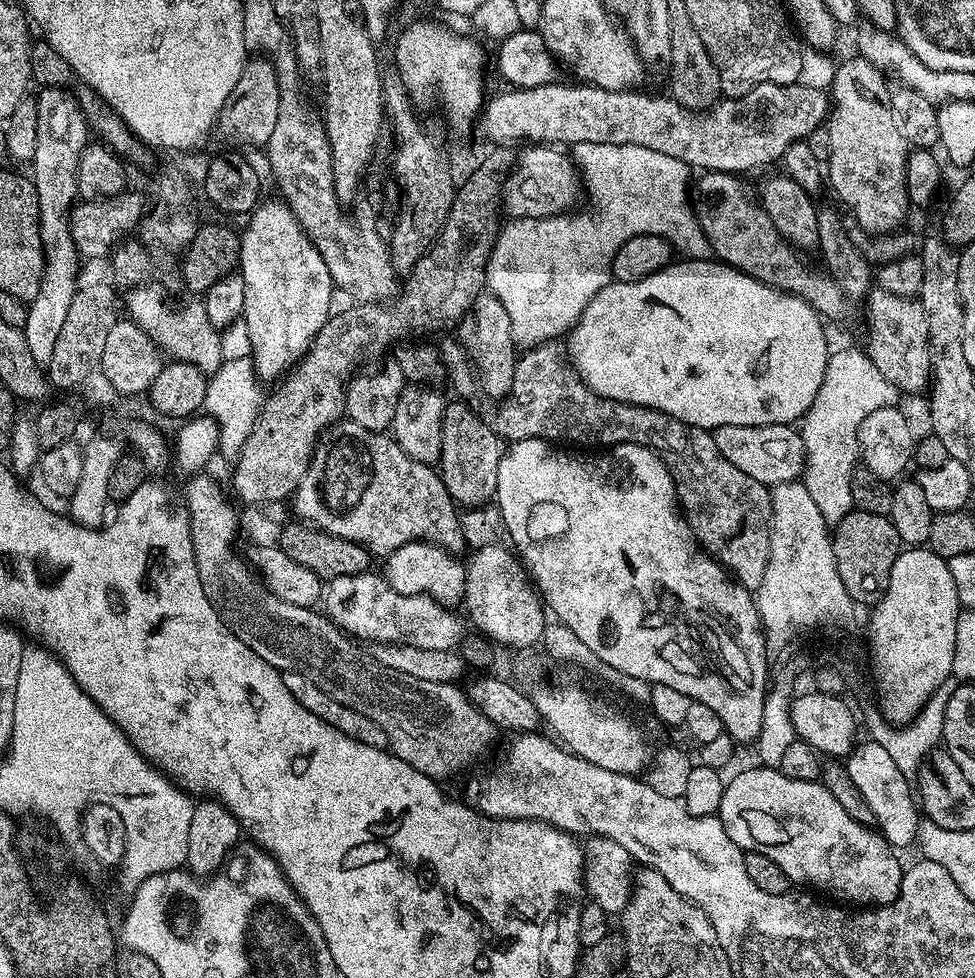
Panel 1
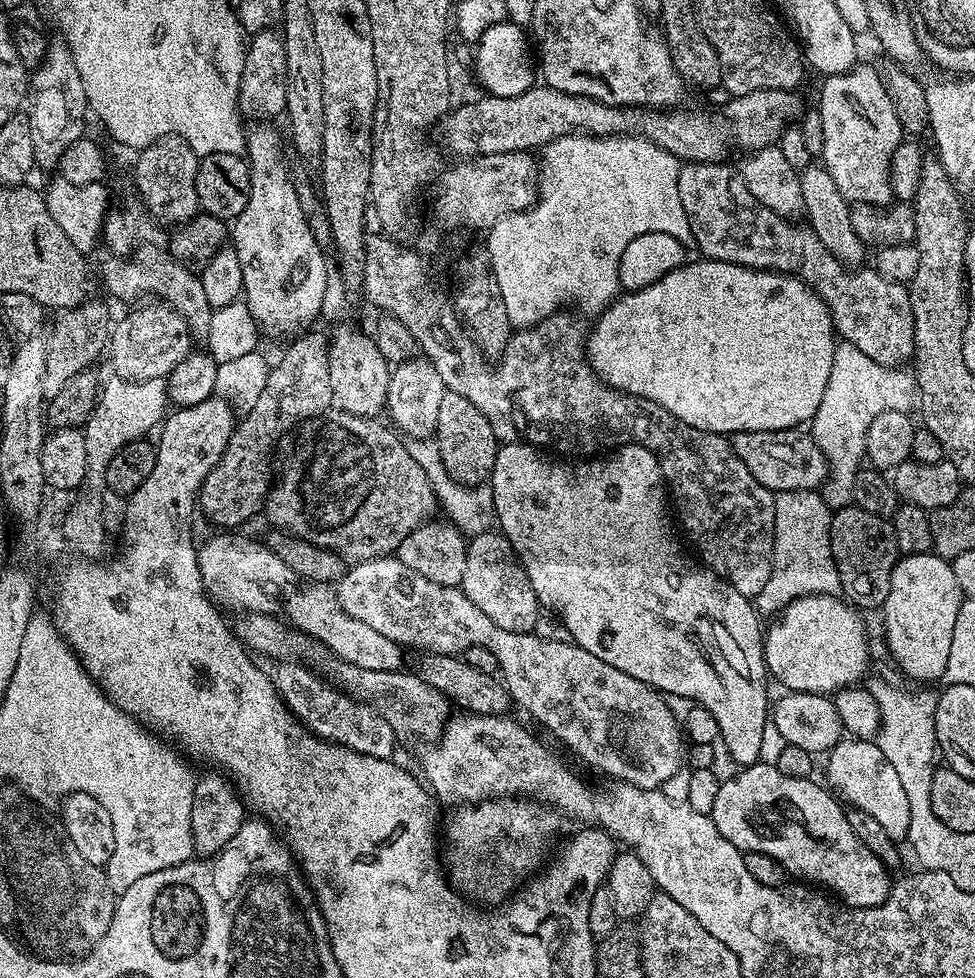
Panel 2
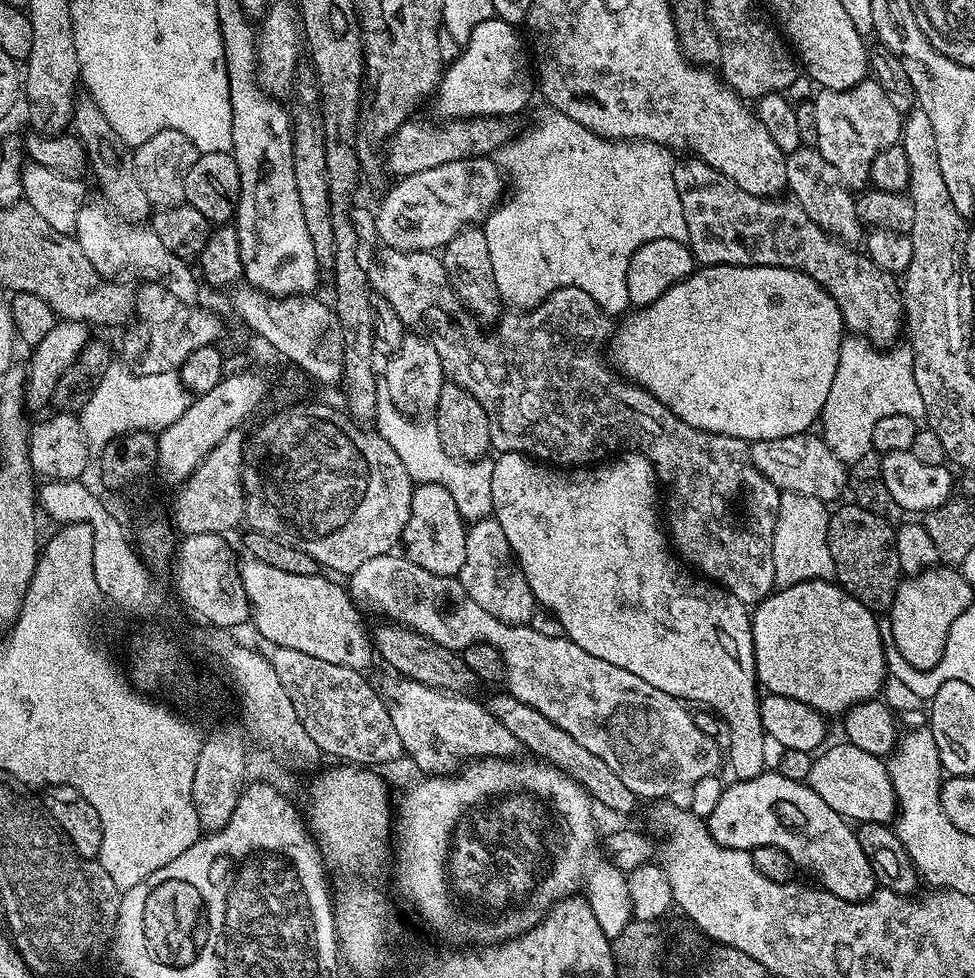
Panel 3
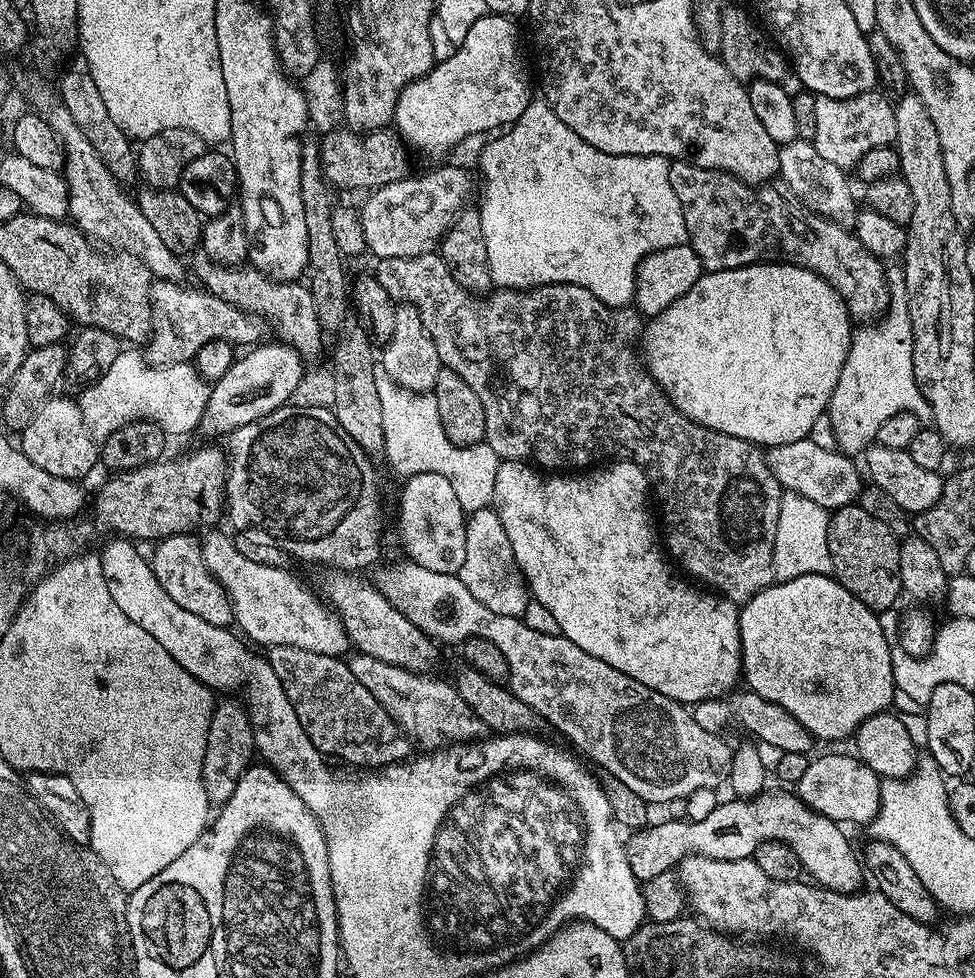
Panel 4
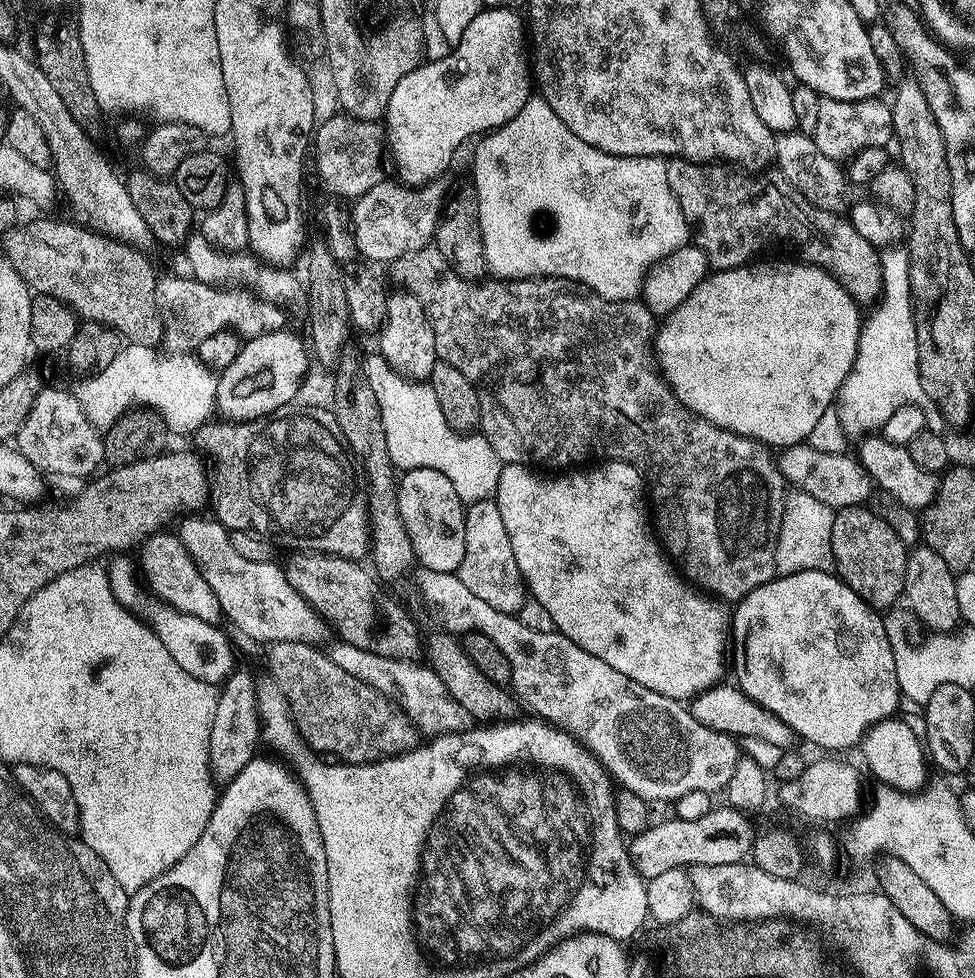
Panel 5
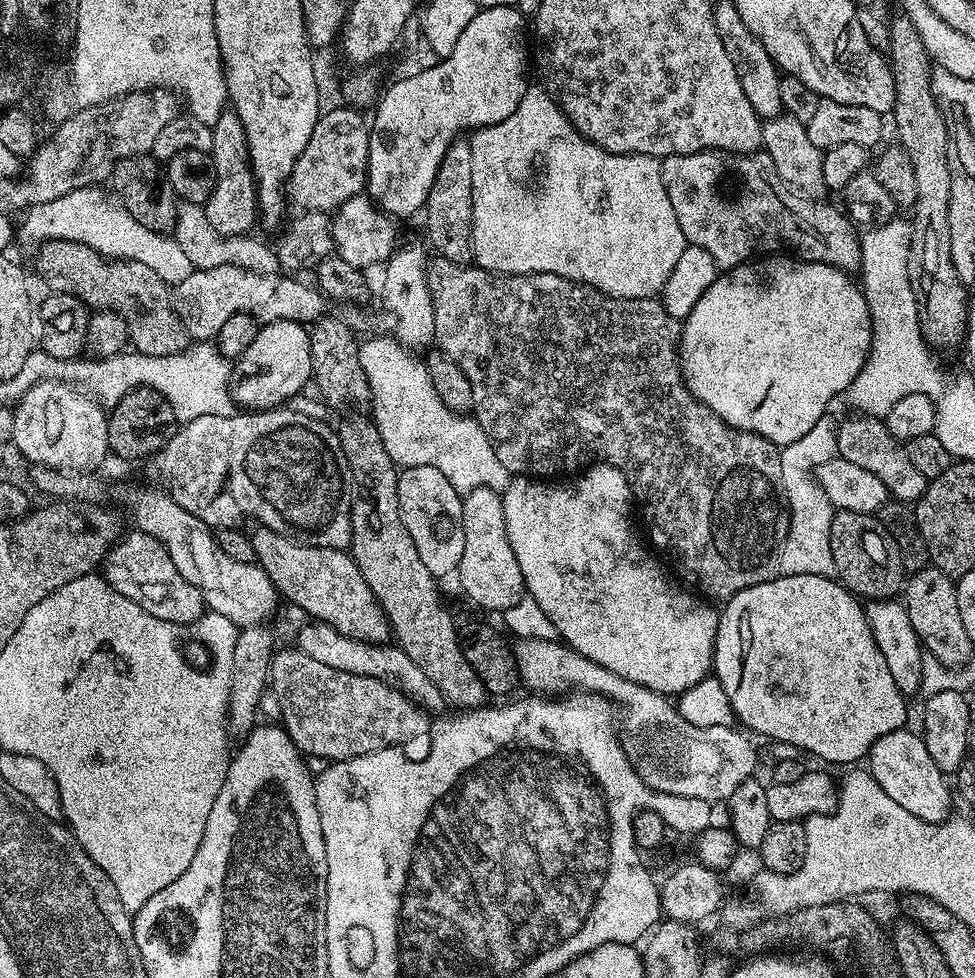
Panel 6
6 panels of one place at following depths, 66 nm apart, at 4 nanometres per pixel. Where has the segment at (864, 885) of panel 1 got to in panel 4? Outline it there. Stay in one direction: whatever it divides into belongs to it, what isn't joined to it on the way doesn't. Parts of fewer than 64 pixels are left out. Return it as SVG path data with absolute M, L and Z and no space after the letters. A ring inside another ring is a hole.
M732 802L736 804L717 803L706 818L680 819L680 828L684 828L684 840L700 828L700 821L708 824L708 832L712 832L712 844L716 844L716 832L724 832L724 860L747 860L755 857L756 848L762 842L777 840L786 842L794 854L798 854L798 862L805 873L808 872L819 887L829 888L835 892L854 892L866 880L866 872L862 867L861 857L852 849L845 830L839 823L824 817L822 813L808 808L801 802L794 804L756 804L760 802ZM732 844L732 848L728 848Z

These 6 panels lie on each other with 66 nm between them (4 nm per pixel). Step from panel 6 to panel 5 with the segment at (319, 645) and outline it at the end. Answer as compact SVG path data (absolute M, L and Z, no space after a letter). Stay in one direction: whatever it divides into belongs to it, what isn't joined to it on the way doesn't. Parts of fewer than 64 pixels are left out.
M335 642L326 648L326 655L338 670L346 670L346 674L354 674L358 682L366 682L374 690L378 690L386 698L395 700L413 724L425 737L445 736L448 732L463 732L469 727L470 717L454 698L450 698L450 690L442 686L442 680L434 674L427 663L416 660L399 660L398 658L382 658L382 654L370 654L366 650L358 650L358 646Z

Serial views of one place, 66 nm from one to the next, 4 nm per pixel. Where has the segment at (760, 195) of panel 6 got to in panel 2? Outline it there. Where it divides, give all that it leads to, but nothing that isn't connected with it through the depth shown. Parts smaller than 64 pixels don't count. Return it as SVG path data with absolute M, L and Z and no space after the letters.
M684 162L680 165L678 194L682 198L682 210L686 210L686 218L690 222L692 244L695 247L700 247L699 255L710 260L717 260L718 262L737 264L743 268L755 268L758 272L779 272L782 276L795 276L796 279L808 285L809 288L813 288L822 298L822 302L826 302L826 306L832 315L832 327L835 328L837 337L843 343L858 346L858 350L862 350L862 354L866 354L869 358L874 358L874 362L878 362L887 368L899 368L907 365L907 360L909 363L916 355L916 351L914 350L914 314L912 313L912 303L910 302L908 288L898 282L890 282L886 278L882 278L882 274L878 274L875 267L872 266L864 266L859 270L846 270L845 265L840 264L838 258L834 258L834 254L830 254L830 250L826 250L826 246L822 246L822 242L818 242L818 234L814 234L811 228L805 226L803 223L793 222L789 217L774 214L774 210L762 206L762 202L758 202L758 198L754 198L754 194L750 194L750 190L746 186L744 179L740 177L739 171L735 167L727 168L726 165L727 163L724 162L714 164Z

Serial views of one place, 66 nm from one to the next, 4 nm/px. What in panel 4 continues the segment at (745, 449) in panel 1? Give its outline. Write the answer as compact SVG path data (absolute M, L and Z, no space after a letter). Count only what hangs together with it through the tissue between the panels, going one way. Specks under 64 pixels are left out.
M809 438L774 446L764 452L764 457L770 466L770 474L778 478L784 492L802 494L802 498L810 498L810 502L818 502L818 506L829 510L844 508L859 501L862 487L861 469L858 464L856 469L856 464L852 461L855 459L851 455L835 447L816 444Z

